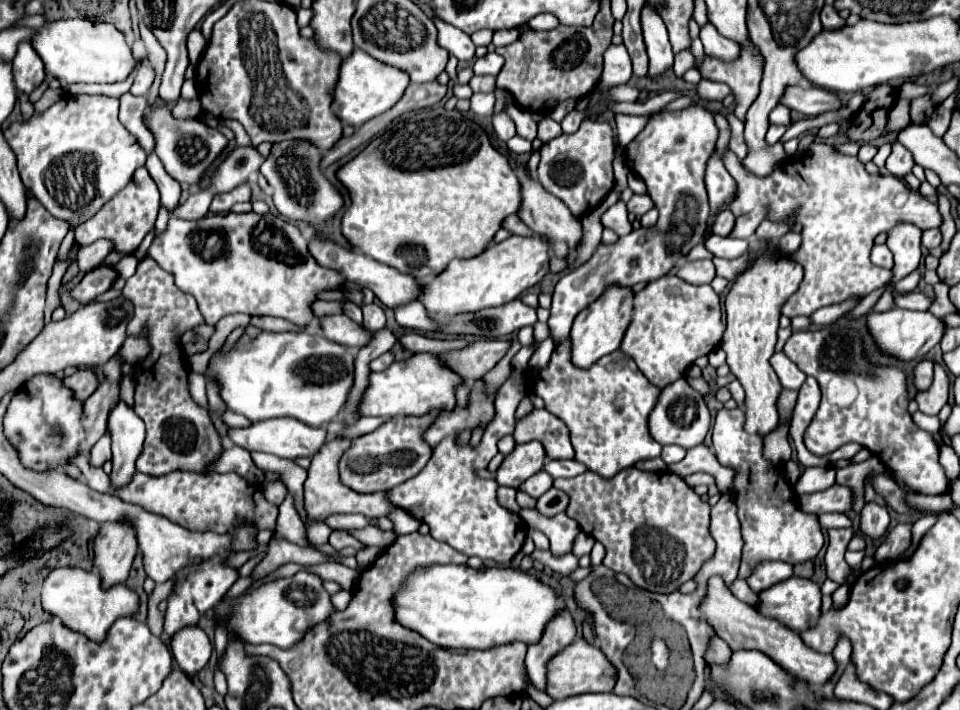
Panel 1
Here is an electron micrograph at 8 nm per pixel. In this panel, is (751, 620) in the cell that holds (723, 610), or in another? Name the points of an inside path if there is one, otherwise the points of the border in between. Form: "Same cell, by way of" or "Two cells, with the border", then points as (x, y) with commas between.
Same cell, by way of (737, 616)

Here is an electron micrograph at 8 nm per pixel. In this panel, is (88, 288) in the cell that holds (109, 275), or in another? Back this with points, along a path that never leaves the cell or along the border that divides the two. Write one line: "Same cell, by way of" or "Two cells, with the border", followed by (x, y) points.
Same cell, by way of (86, 282)

